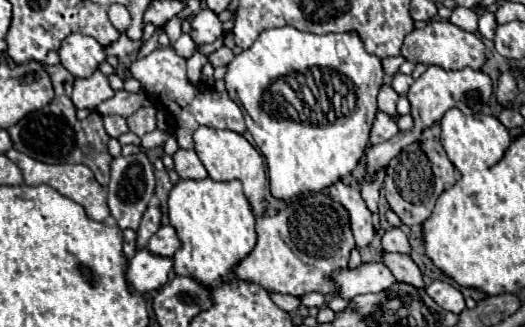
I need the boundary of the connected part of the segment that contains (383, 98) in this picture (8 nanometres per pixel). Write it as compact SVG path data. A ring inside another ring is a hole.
M386 83L382 89L380 89L380 95L378 95L378 109L390 117L396 119L396 101L398 101L398 95L396 91Z

